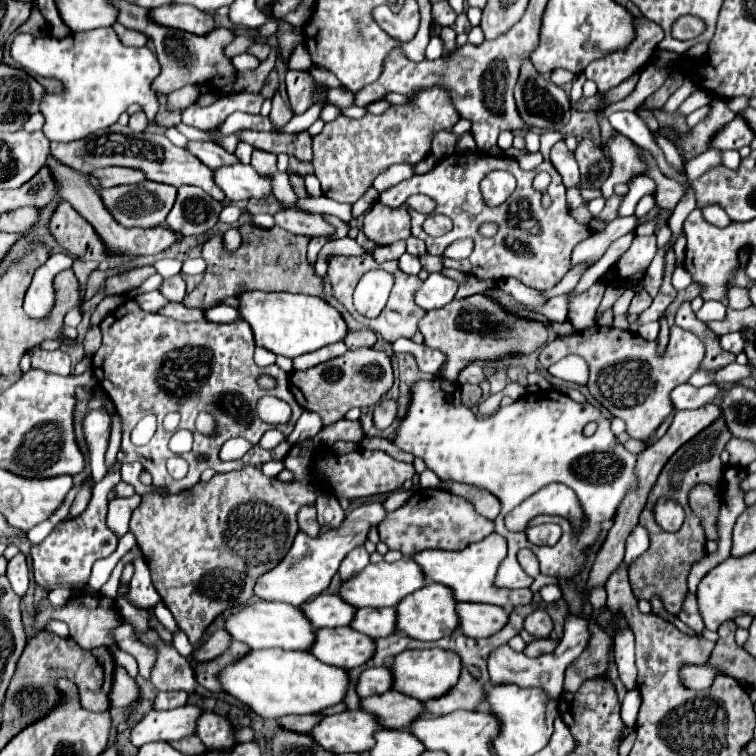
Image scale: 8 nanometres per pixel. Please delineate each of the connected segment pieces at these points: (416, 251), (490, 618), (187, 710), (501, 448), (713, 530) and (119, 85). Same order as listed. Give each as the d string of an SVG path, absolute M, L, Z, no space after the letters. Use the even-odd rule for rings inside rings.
M413 235L409 236L409 238L406 240L406 245L406 251L411 254L421 256L424 253L426 253L425 242L423 242L423 240L420 240Z
M459 602L455 610L459 616L459 630L471 638L487 638L507 624L507 612L493 604Z
M181 706L165 712L151 710L139 720L131 730L131 742L135 748L141 748L147 742L171 742L195 734L195 720L199 718L201 708Z
M433 376L429 380L417 380L411 386L411 402L409 402L405 418L399 422L399 426L395 430L393 444L397 448L401 448L403 452L409 452L409 454L421 458L425 462L425 466L431 472L435 472L437 478L441 480L441 484L439 484L441 490L449 490L447 488L449 482L461 482L461 484L469 484L469 486L487 490L489 494L493 494L499 500L501 512L495 518L495 532L507 540L509 548L507 548L505 560L499 564L499 570L495 574L497 588L529 588L533 584L533 578L525 574L525 570L521 568L521 564L517 560L517 552L521 548L531 548L535 552L535 556L539 558L539 564L541 564L541 574L555 576L555 578L557 576L575 576L579 572L579 568L585 564L585 548L589 548L601 532L599 524L605 520L611 520L615 516L617 506L623 500L623 496L627 494L627 490L635 486L635 458L637 456L627 452L617 442L615 434L609 428L609 418L605 418L599 412L597 414L593 412L593 418L591 418L593 422L597 422L597 432L591 438L585 438L583 426L589 420L583 418L583 410L597 410L597 408L589 402L579 404L579 402L571 400L567 394L557 392L557 390L539 390L535 394L525 394L523 398L519 398L517 402L513 402L509 406L501 406L491 416L479 418L477 412L463 406L461 386L457 382L447 382L441 376ZM551 482L561 482L577 494L577 500L579 500L583 516L585 516L585 526L583 526L583 530L571 530L573 526L567 518L539 514L531 520L533 526L545 524L545 522L555 522L561 526L562 536L561 540L557 542L557 546L535 546L521 532L509 532L503 524L503 518L507 516L507 512L511 512L515 506L519 506L525 498L533 496L537 490L541 490L543 486L547 486Z
M699 484L689 492L689 506L699 516L707 540L717 540L717 516L721 506L719 492L709 484Z
M111 28L93 32L77 32L69 34L63 40L53 36L37 38L31 34L15 36L11 44L11 56L28 72L35 72L47 78L57 78L63 84L63 92L59 96L43 96L41 114L45 116L43 132L49 140L71 142L81 140L95 130L109 128L117 122L117 118L127 110L129 104L139 104L149 120L155 120L159 112L157 92L151 90L153 80L159 74L159 62L151 56L137 54L153 54L147 46L143 48L125 48L121 46L117 34Z

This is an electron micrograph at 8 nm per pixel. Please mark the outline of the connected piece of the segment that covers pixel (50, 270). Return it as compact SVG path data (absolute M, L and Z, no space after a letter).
M65 252L61 254L53 254L41 268L37 268L33 282L25 294L25 312L35 318L41 320L43 316L47 316L47 312L51 312L53 302L55 302L55 292L53 292L53 278L55 274L59 274L61 270L67 270L73 266L73 258Z

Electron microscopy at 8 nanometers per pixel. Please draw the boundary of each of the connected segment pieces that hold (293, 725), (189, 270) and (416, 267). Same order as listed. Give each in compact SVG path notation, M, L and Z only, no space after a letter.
M285 716L279 720L279 726L283 730L289 730L289 732L303 732L307 734L311 730L311 726L315 726L323 716Z
M195 258L195 260L185 260L183 262L183 268L181 268L181 274L203 274L205 272L205 260L203 258Z
M405 254L399 258L399 270L405 274L419 274L421 272L421 264L419 258L405 258Z

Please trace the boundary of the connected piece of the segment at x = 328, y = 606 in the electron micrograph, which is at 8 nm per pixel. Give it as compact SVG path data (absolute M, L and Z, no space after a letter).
M319 594L317 598L301 604L299 608L315 628L347 626L355 612L355 608L345 604L337 594Z

